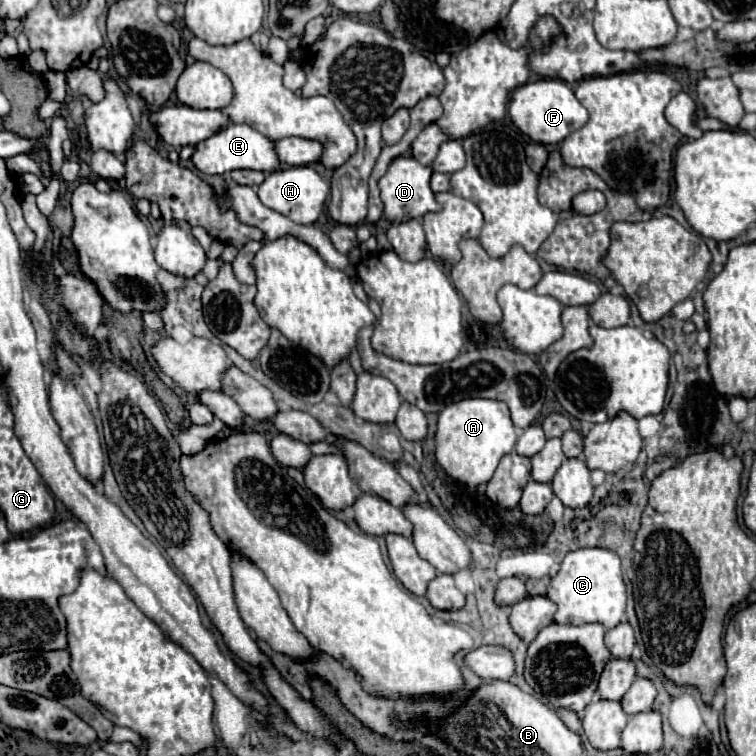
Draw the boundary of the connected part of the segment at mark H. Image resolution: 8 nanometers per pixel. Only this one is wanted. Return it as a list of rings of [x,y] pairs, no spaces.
[[[321,164],[297,167],[285,167],[281,171],[269,173],[265,181],[257,187],[257,195],[269,209],[289,217],[295,223],[311,225],[318,220],[325,206],[325,199],[330,193],[332,170],[325,169]]]

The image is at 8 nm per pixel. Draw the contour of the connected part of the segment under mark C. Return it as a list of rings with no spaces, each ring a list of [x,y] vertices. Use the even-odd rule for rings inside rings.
[[[577,549],[565,555],[559,573],[551,579],[547,597],[557,605],[555,621],[561,625],[601,623],[613,629],[625,615],[625,583],[621,575],[621,561],[609,549]]]

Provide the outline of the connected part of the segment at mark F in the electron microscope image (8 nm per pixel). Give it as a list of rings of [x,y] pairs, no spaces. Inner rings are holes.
[[[537,79],[517,87],[509,103],[509,115],[519,131],[543,145],[561,143],[569,133],[581,129],[589,119],[587,109],[577,101],[573,89],[561,79]]]

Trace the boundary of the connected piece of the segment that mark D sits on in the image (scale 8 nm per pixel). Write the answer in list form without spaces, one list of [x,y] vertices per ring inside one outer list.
[[[397,157],[391,161],[385,177],[379,181],[381,189],[381,201],[383,201],[383,215],[391,223],[403,223],[405,219],[423,217],[425,213],[439,211],[441,205],[435,201],[435,195],[429,187],[431,179],[431,167],[423,167],[413,157]]]

